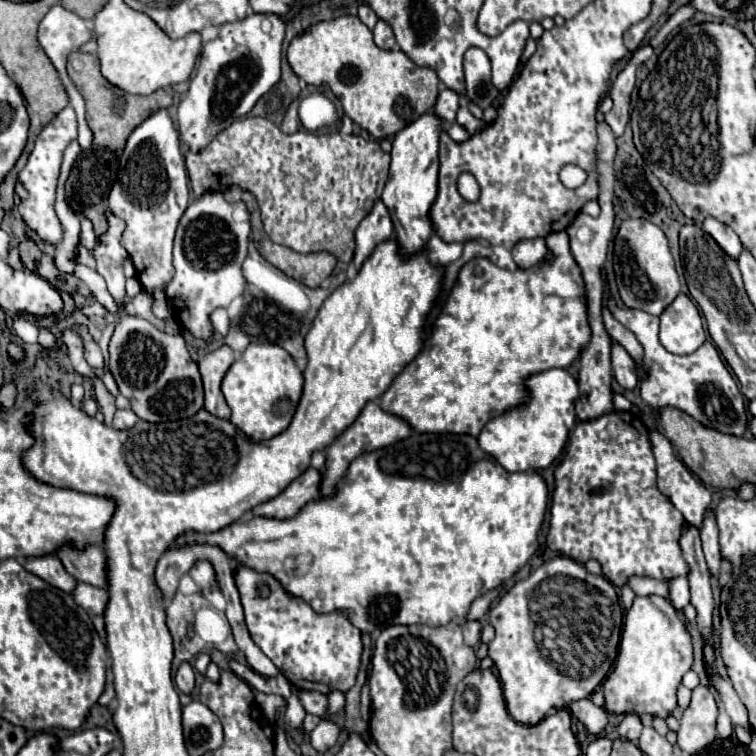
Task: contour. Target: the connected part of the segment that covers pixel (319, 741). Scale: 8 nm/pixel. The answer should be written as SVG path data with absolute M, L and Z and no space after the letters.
M321 719L321 723L311 733L311 745L315 747L315 751L325 753L337 743L337 737L339 737L339 727L331 719Z

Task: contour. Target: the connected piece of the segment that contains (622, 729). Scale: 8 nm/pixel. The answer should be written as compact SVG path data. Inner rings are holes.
M625 715L625 719L621 721L621 725L619 725L617 731L619 731L621 739L637 743L637 739L641 735L641 729L643 729L643 725L641 725L641 719L637 715Z

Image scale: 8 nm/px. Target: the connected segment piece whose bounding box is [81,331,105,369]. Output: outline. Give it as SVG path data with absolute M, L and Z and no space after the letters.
M83 331L81 337L83 337L83 343L85 343L85 357L87 357L87 363L89 363L91 367L95 367L95 369L103 369L105 361L103 361L103 353L101 353L99 345L89 337L87 331Z

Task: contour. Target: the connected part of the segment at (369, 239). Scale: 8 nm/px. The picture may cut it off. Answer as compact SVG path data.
M377 201L369 217L365 217L365 221L361 221L361 225L355 231L355 243L357 243L353 257L355 267L359 269L363 261L373 253L373 249L389 239L393 239L393 223L389 221L389 211L385 209L385 205Z

